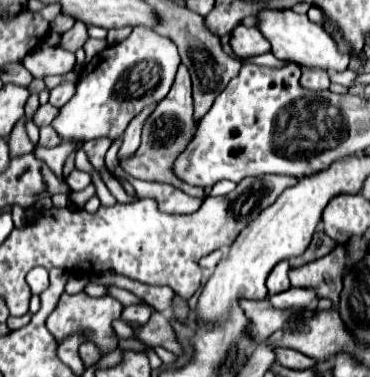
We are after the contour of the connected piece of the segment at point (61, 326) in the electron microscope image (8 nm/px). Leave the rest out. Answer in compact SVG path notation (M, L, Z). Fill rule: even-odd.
M63 293L59 297L59 303L57 307L53 309L53 313L47 317L47 329L51 331L51 335L59 341L71 333L85 333L89 335L89 339L105 353L109 351L115 351L117 345L119 345L119 337L115 335L113 327L111 327L111 321L113 319L119 319L121 317L121 309L123 305L115 299L115 297L89 297L87 293L75 293L75 295L69 295L69 293Z

